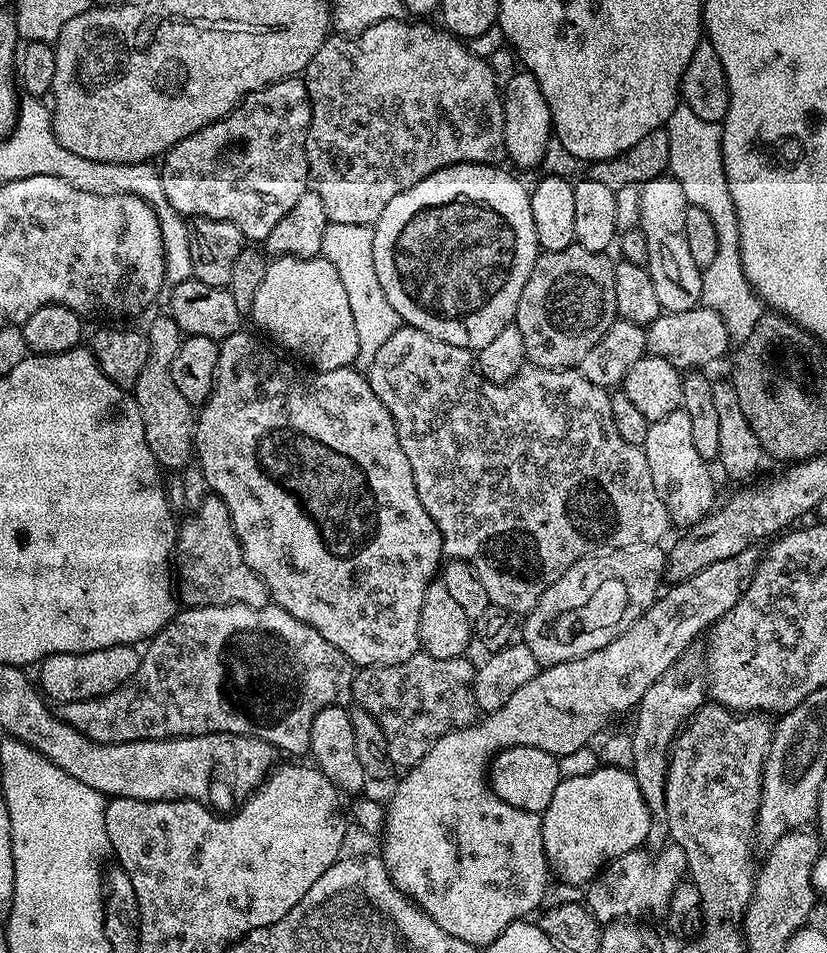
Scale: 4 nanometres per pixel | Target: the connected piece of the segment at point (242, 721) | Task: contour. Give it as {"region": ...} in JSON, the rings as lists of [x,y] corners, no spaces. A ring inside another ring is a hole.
{"region":[[[216,604],[213,608],[180,610],[158,635],[147,641],[145,648],[148,649],[143,649],[140,665],[134,678],[130,678],[125,684],[118,686],[118,690],[105,696],[59,705],[58,715],[60,719],[65,720],[70,726],[74,726],[74,730],[86,734],[86,738],[103,744],[121,744],[122,742],[138,742],[139,740],[172,740],[175,736],[201,736],[211,732],[229,732],[230,734],[253,736],[259,740],[265,740],[267,744],[271,744],[281,753],[289,752],[292,755],[289,757],[300,758],[303,757],[300,755],[305,755],[308,752],[310,726],[314,722],[318,710],[335,705],[339,701],[336,699],[339,698],[340,691],[343,688],[345,691],[354,679],[354,666],[346,658],[346,654],[342,654],[342,650],[330,646],[330,642],[326,642],[326,638],[322,638],[322,634],[318,634],[318,630],[306,626],[306,622],[294,618],[294,614],[290,614],[285,608],[275,606],[251,608],[249,604]]]}

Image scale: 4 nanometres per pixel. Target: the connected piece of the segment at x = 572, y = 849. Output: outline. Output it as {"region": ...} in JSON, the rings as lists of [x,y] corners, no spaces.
{"region":[[[601,766],[590,774],[582,774],[582,778],[561,779],[558,790],[554,790],[554,798],[550,798],[550,806],[546,806],[542,813],[540,822],[551,875],[566,884],[587,885],[609,860],[637,851],[647,841],[652,822],[653,818],[642,798],[642,790],[638,790],[638,782],[627,768]]]}

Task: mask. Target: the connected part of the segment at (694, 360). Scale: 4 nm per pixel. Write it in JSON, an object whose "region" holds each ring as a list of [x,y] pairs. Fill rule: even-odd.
{"region":[[[703,306],[681,312],[661,311],[659,318],[647,325],[645,349],[647,355],[665,359],[670,362],[670,366],[681,370],[707,369],[707,364],[729,355],[730,341],[726,322],[717,312]]]}

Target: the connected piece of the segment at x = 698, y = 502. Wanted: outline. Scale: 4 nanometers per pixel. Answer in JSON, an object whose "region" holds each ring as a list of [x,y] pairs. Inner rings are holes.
{"region":[[[681,410],[666,414],[666,418],[661,420],[651,421],[642,447],[646,462],[650,462],[650,478],[654,478],[654,490],[658,490],[658,498],[662,498],[668,511],[668,519],[673,525],[694,525],[713,511],[717,503],[716,484],[708,469],[711,468],[709,461],[704,460],[694,447],[690,435],[690,414]]]}

